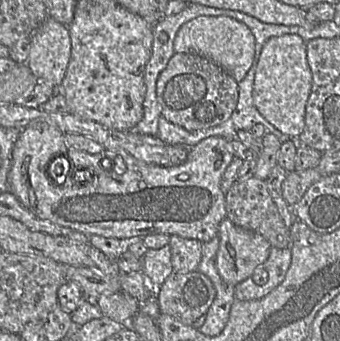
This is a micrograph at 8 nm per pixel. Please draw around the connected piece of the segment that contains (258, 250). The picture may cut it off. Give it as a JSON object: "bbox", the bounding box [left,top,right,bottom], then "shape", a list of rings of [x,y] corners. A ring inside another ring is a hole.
{"bbox":[216,217,271,286],"shape":[[[227,217],[219,225],[219,250],[216,258],[216,267],[219,275],[229,285],[235,286],[250,278],[258,266],[261,266],[269,257],[271,244],[257,232],[246,230],[233,224]]]}

